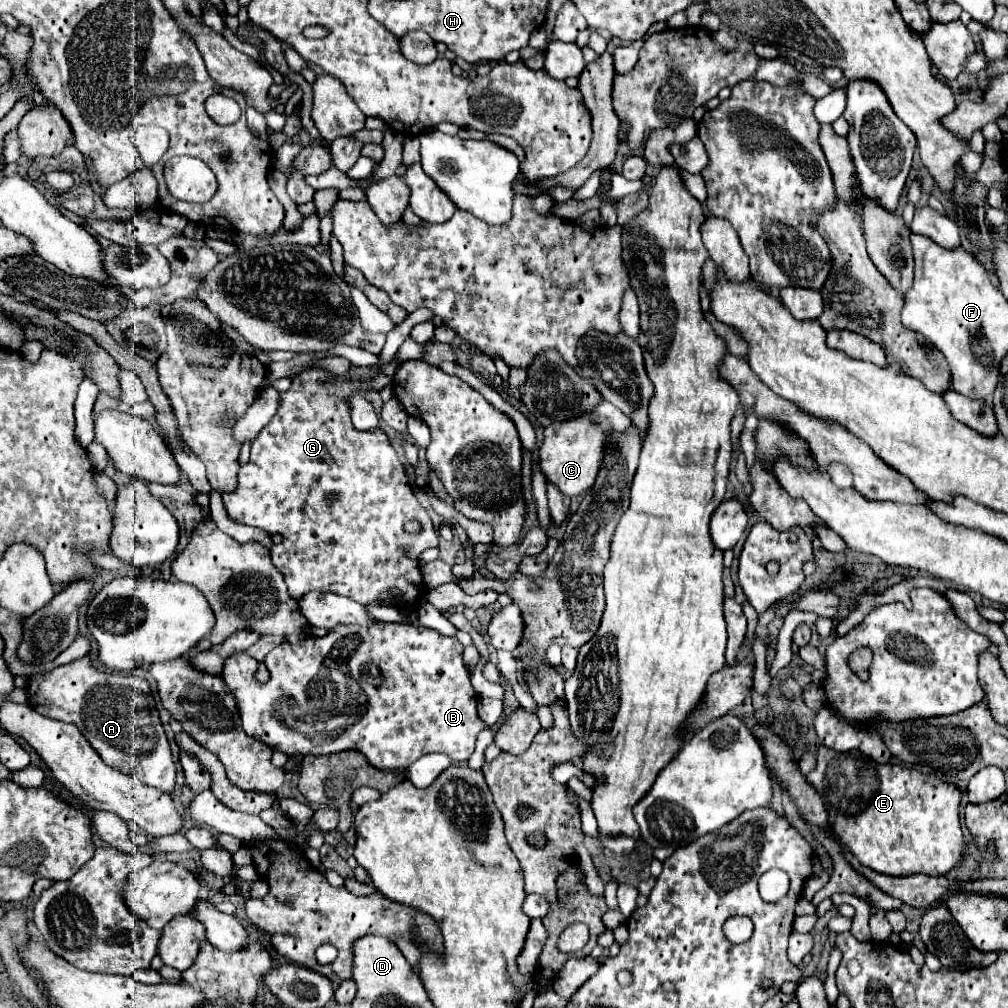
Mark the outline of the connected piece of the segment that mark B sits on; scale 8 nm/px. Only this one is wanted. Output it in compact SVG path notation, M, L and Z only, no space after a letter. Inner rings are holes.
M375 622L375 626L335 626L321 638L291 636L273 648L263 664L269 670L267 682L255 678L259 662L237 652L225 660L221 676L237 700L243 730L295 760L307 754L359 750L379 770L405 770L429 752L445 752L455 762L467 762L475 750L477 734L487 728L477 716L477 694L463 664L461 642L427 626Z

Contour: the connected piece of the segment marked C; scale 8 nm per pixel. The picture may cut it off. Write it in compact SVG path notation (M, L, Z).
M601 402L601 406L593 414L547 426L543 432L543 442L539 444L539 470L543 472L547 484L553 484L561 494L569 498L589 490L595 482L607 436L611 434L611 430L623 432L627 426L627 416L609 402Z

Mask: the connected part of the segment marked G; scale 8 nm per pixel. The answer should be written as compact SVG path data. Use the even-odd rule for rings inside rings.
M307 368L303 370L301 374L297 374L293 380L291 380L291 388L283 394L279 394L279 408L277 408L277 414L271 418L271 422L259 432L259 436L253 440L251 444L251 460L247 466L243 466L239 470L239 476L237 476L237 488L233 490L233 494L225 494L223 496L223 502L225 502L225 508L227 508L227 514L229 518L237 520L237 522L243 522L243 524L249 524L249 526L255 526L255 528L261 528L265 530L267 534L281 534L283 536L283 546L285 550L273 550L271 558L273 558L273 564L283 572L285 576L285 582L289 586L289 594L291 598L299 600L305 592L311 592L311 590L319 590L319 592L335 592L335 594L341 594L341 596L347 596L347 598L353 598L355 602L363 602L363 604L379 604L379 594L383 592L391 592L391 594L401 594L403 596L403 602L415 602L417 596L423 592L423 580L421 580L421 570L417 568L417 554L427 550L427 548L435 548L439 544L439 534L435 532L433 524L431 524L431 518L429 514L425 512L425 508L419 506L411 486L409 486L409 480L405 476L405 468L403 464L399 462L397 458L397 452L395 448L391 446L391 440L389 436L385 434L383 428L373 428L373 430L357 430L353 424L351 424L351 406L349 406L349 398L357 392L363 392L363 388L375 388L375 390L383 390L387 386L391 386L391 376L379 372L377 376L369 378L369 380L337 380L335 374L323 370L323 368ZM329 494L337 494L333 504L327 502ZM407 520L417 520L421 522L421 532L417 534L409 534L403 530L403 524Z

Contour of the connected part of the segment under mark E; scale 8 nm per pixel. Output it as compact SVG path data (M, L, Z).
M819 746L817 766L807 776L807 780L825 800L835 834L845 846L849 846L849 850L863 866L889 876L941 876L959 862L963 834L959 824L961 792L957 786L945 784L941 780L929 780L929 774L905 768L901 764L877 764L859 750L835 752L825 746Z

